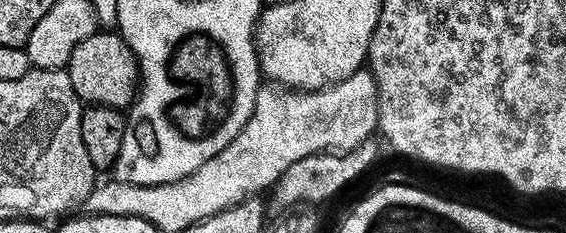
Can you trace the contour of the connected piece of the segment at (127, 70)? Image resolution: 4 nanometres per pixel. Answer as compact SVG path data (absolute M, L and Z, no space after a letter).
M98 29L91 37L79 41L69 54L67 70L82 104L125 109L132 104L139 90L137 59L125 38L109 31L112 30Z

